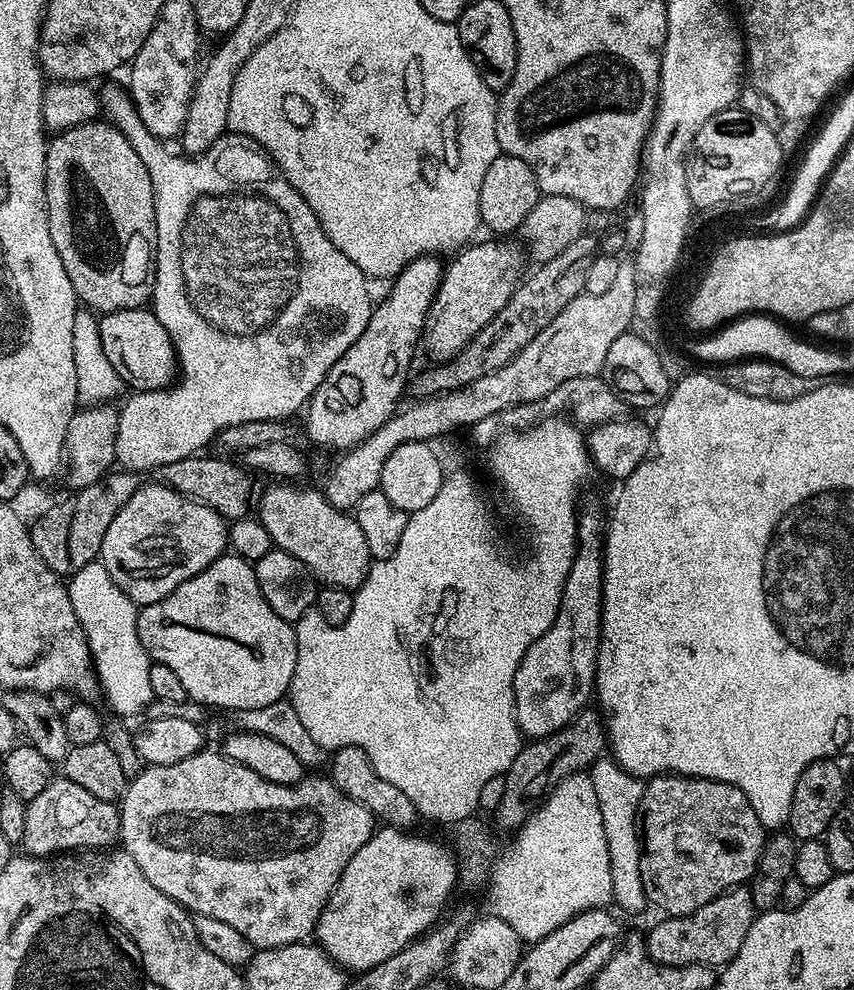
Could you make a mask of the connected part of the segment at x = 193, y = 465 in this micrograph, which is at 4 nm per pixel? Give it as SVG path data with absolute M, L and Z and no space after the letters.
M213 454L187 456L178 462L158 466L154 469L154 480L155 483L164 484L200 504L210 506L210 510L224 517L225 521L243 520L249 515L248 503L251 500L253 503L254 500L254 492L252 496L253 477L239 463L236 463L237 465L231 463L234 463L231 459Z

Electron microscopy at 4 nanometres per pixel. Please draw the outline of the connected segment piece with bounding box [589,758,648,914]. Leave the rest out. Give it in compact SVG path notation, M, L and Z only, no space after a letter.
M601 758L591 765L589 776L594 782L594 794L602 815L606 844L610 855L611 890L613 903L630 914L647 909L647 896L642 886L640 850L642 842L638 829L638 813L645 781L632 776L610 758Z

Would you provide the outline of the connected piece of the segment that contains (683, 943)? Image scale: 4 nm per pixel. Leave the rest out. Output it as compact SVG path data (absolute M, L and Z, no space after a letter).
M748 886L729 888L727 892L714 897L706 906L694 910L685 916L665 915L649 932L646 932L648 957L656 964L664 964L668 968L681 968L691 964L704 964L706 967L716 970L729 964L742 950L742 942L746 942L746 934L750 934L750 926L755 922L758 909L752 901L752 890Z

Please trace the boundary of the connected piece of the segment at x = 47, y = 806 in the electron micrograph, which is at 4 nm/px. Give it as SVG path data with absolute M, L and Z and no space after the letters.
M63 776L55 777L27 805L25 831L21 840L27 855L51 856L67 851L102 850L119 839L119 807L113 801L95 798L78 783L70 782Z

